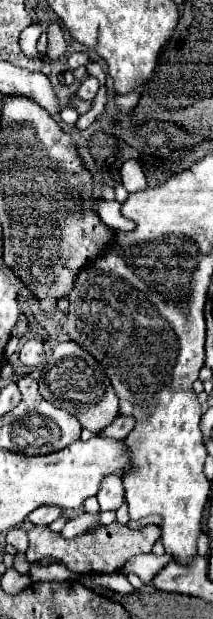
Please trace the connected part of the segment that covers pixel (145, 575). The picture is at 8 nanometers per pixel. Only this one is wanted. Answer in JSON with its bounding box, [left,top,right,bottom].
[118,554,170,584]

